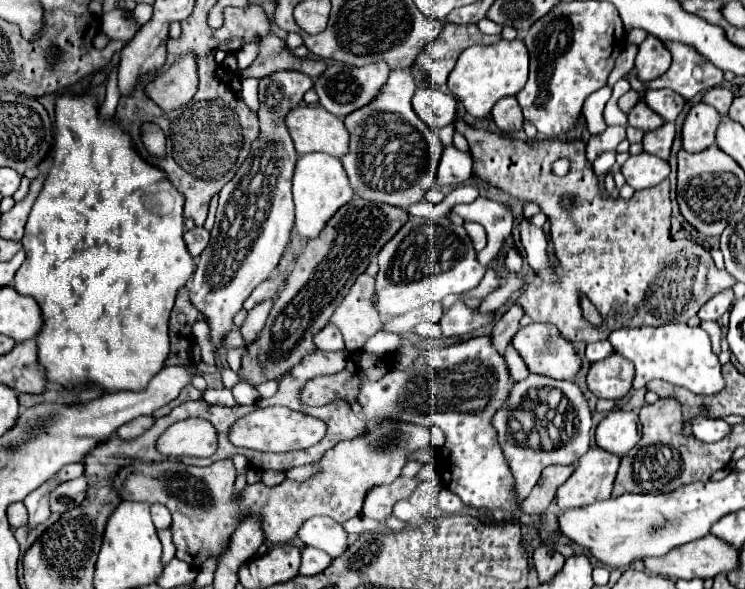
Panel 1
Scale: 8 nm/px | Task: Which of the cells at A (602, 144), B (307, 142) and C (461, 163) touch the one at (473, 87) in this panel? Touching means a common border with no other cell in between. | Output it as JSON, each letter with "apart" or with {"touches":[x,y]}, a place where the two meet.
{"A":"apart","B":"apart","C":"apart"}

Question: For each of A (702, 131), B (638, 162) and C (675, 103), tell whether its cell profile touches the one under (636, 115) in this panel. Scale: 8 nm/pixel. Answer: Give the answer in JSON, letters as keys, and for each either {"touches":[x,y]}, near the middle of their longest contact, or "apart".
{"A":"apart","B":"apart","C":{"touches":[654,111]}}

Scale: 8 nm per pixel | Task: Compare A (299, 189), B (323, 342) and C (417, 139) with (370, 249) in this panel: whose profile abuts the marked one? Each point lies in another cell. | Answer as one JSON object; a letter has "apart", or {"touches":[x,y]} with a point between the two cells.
{"A":{"touches":[328,219]},"B":{"touches":[317,333]},"C":{"touches":[379,202]}}

